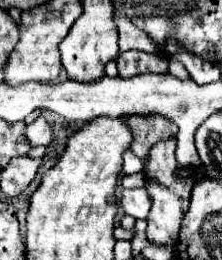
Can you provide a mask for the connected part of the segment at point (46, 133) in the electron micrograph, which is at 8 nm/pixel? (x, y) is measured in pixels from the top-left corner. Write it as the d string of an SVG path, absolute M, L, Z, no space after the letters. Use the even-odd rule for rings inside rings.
M40 115L34 123L30 123L26 127L26 139L28 139L30 147L48 145L52 141L52 127L50 127L50 123Z

